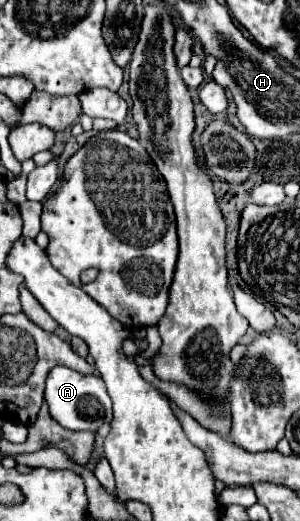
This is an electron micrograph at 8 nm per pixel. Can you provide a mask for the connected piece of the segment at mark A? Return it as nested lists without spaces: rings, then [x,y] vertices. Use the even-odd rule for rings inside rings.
[[[56,366],[46,378],[44,398],[50,408],[50,416],[64,428],[96,432],[102,424],[112,422],[112,400],[108,396],[104,380],[96,376],[84,376],[72,368]]]

